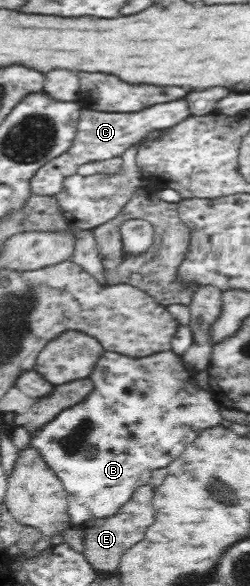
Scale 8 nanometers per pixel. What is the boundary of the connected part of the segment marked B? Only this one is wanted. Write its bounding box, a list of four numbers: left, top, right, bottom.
[30,350,223,525]

